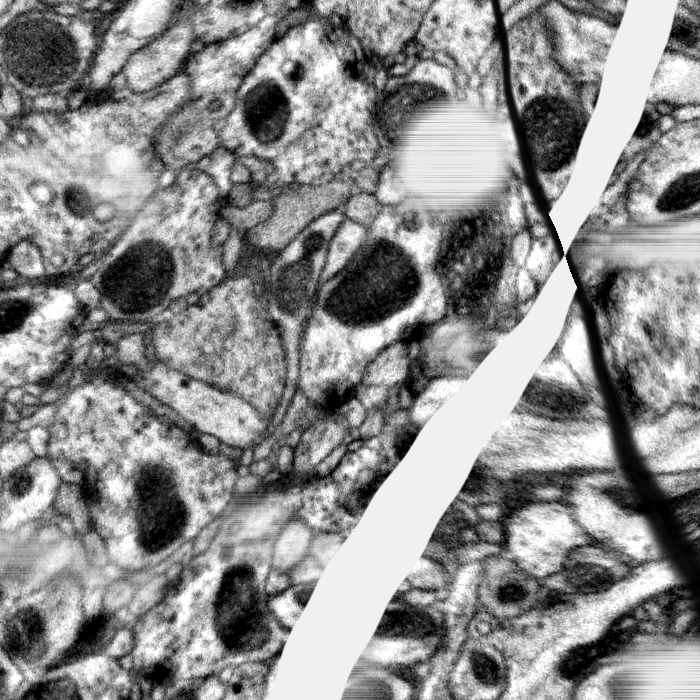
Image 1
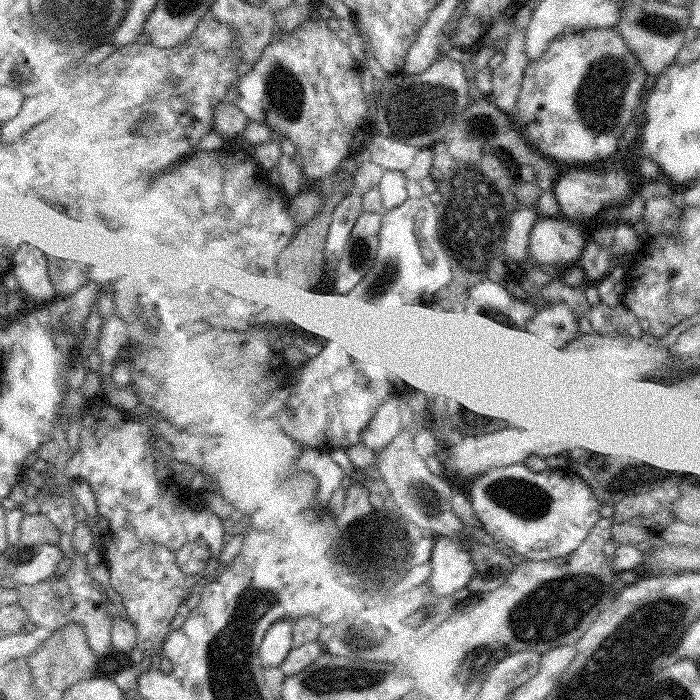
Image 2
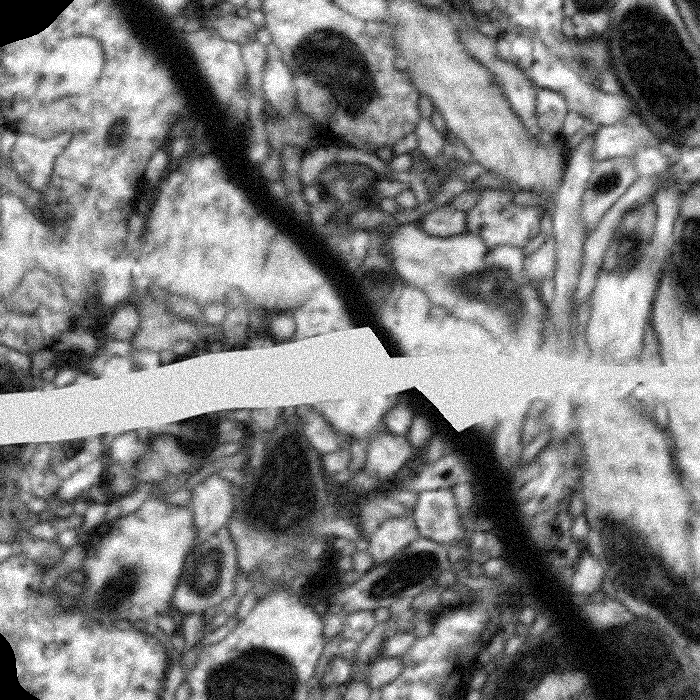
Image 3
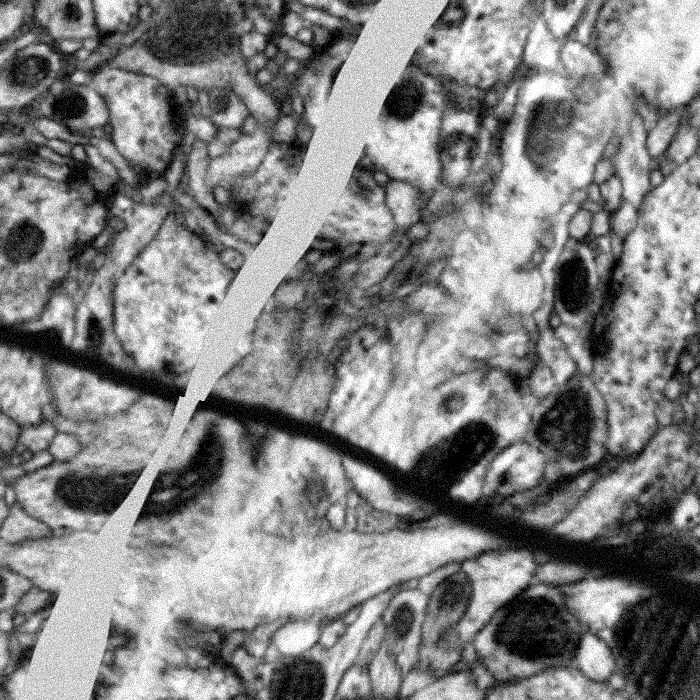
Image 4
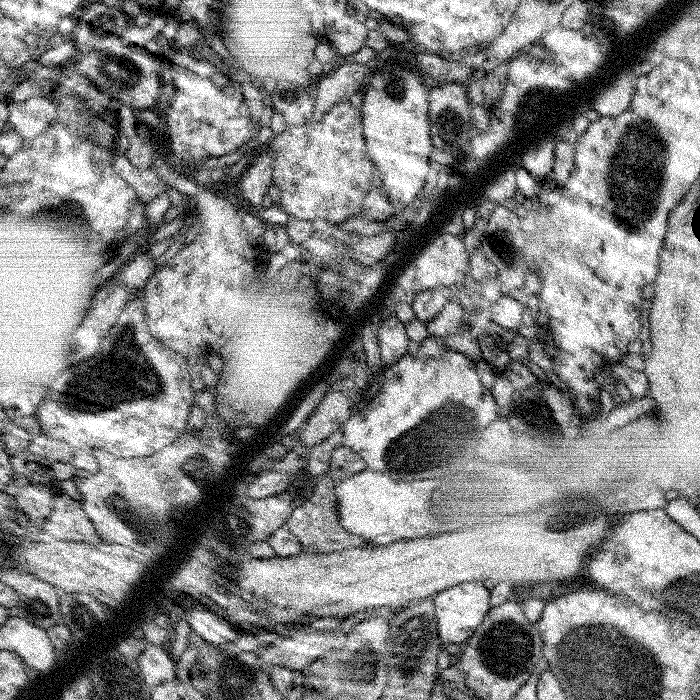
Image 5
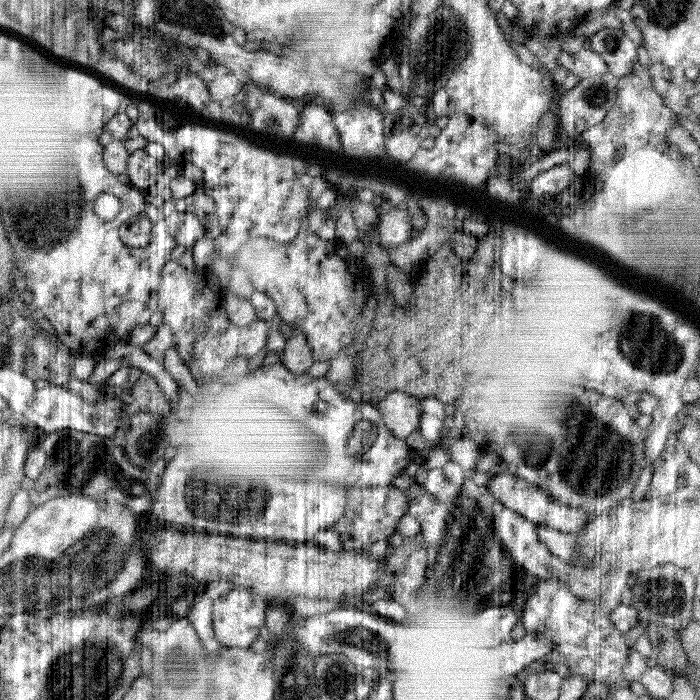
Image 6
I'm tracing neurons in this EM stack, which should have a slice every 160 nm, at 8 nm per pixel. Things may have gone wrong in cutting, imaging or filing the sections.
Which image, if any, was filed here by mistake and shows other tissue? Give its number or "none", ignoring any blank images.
none

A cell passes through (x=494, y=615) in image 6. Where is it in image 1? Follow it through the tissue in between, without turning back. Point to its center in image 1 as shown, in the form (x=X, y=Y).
(x=293, y=546)

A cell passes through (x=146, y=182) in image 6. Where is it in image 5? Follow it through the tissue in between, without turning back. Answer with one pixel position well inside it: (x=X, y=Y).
(x=540, y=156)

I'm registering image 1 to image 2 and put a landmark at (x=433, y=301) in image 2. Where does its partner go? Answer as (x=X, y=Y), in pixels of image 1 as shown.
(x=412, y=335)

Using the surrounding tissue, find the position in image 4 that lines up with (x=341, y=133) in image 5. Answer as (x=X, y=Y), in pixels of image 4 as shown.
(x=285, y=144)

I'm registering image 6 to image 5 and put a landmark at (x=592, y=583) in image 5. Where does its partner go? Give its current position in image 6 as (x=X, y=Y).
(x=98, y=584)

